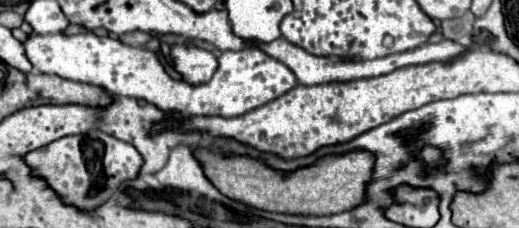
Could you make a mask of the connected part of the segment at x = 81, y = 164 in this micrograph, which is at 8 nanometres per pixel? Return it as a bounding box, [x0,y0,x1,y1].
[23,129,143,211]

